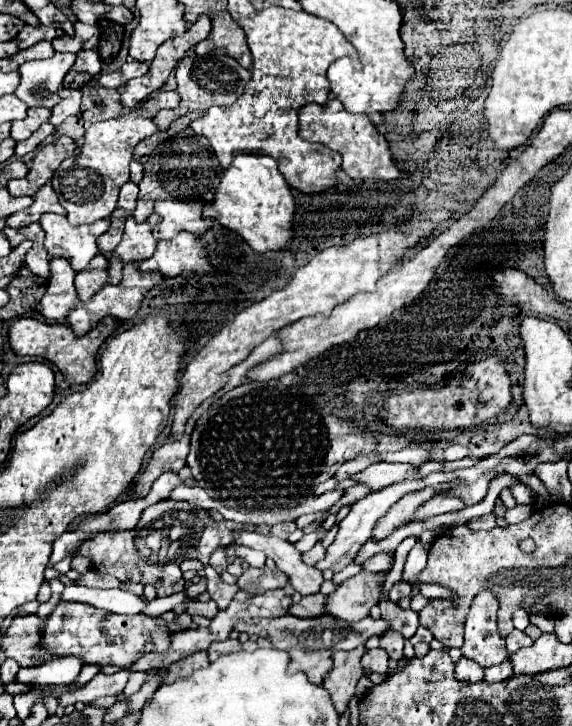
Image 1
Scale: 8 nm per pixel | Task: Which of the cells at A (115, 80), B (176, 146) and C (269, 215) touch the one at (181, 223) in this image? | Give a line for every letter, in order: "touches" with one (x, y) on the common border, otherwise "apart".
A: apart
B: touches (169, 199)
C: touches (206, 216)

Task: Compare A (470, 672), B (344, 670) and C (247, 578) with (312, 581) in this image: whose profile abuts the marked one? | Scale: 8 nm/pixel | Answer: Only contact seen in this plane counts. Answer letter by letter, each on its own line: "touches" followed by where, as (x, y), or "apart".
A: apart
B: apart
C: touches (284, 573)

